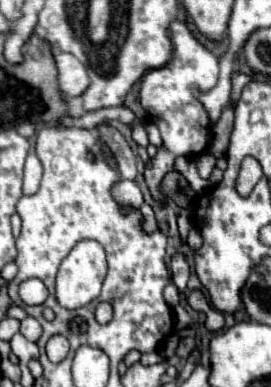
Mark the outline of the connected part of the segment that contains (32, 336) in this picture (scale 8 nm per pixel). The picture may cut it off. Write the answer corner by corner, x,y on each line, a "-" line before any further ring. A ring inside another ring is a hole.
25,317
21,321
21,333
23,333
25,339
37,343
39,337
41,337
41,333
43,333
43,329
41,329
41,325
39,325
39,321
35,317

